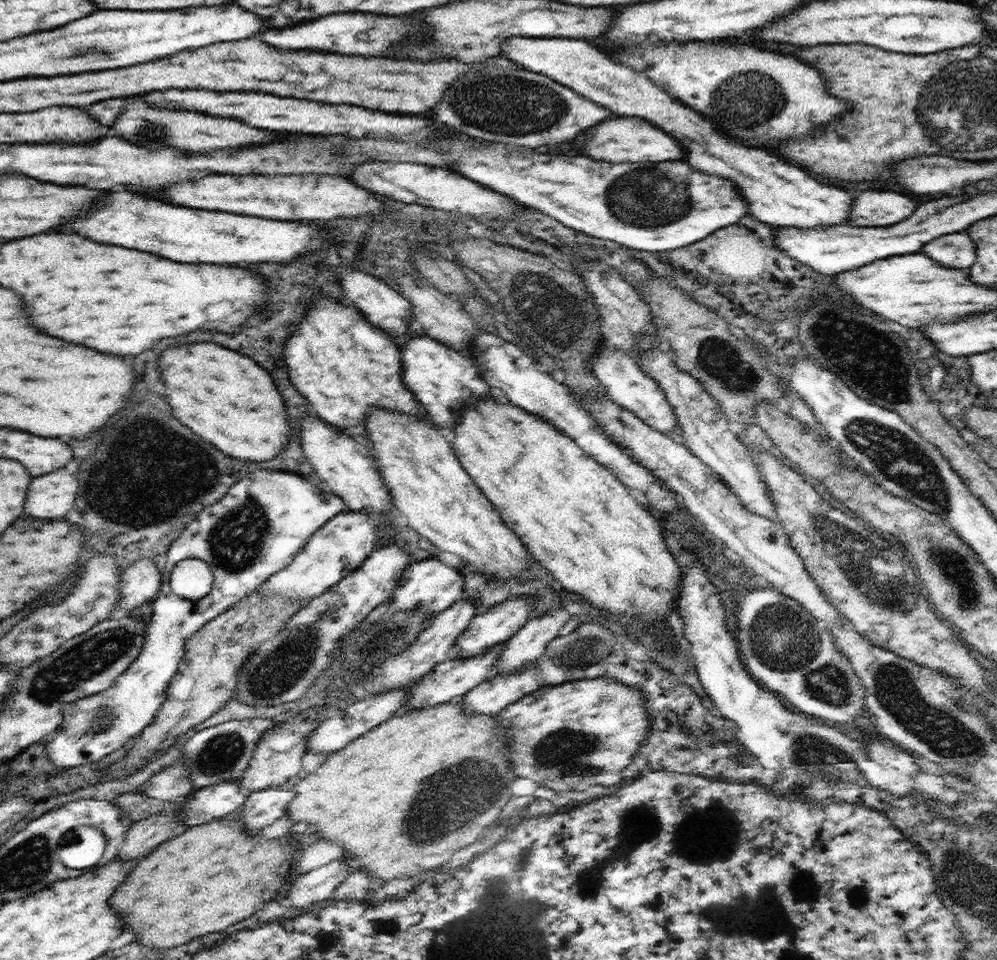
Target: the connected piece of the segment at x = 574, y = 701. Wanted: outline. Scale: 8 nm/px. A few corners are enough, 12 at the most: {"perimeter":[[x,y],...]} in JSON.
{"perimeter":[[604,676],[496,717],[510,768],[556,792],[620,782],[645,694]]}

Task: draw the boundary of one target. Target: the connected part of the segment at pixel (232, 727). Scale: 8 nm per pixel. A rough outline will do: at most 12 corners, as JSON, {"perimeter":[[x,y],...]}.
{"perimeter":[[276,719],[195,732],[182,762],[194,791],[241,778]]}

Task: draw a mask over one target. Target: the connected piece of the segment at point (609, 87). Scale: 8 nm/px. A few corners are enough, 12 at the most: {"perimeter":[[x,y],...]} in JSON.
{"perimeter":[[586,40],[502,42],[502,56],[618,116],[738,184],[773,227],[846,222],[852,196],[718,132]]}

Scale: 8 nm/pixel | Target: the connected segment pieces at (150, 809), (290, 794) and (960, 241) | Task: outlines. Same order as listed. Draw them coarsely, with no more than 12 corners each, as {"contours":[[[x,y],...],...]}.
{"contours":[[[140,789],[120,794],[114,803],[132,822],[160,812],[166,802]],[[293,782],[251,792],[240,808],[250,834],[285,816]],[[958,232],[932,240],[922,252],[946,268],[976,262],[972,238]]]}

